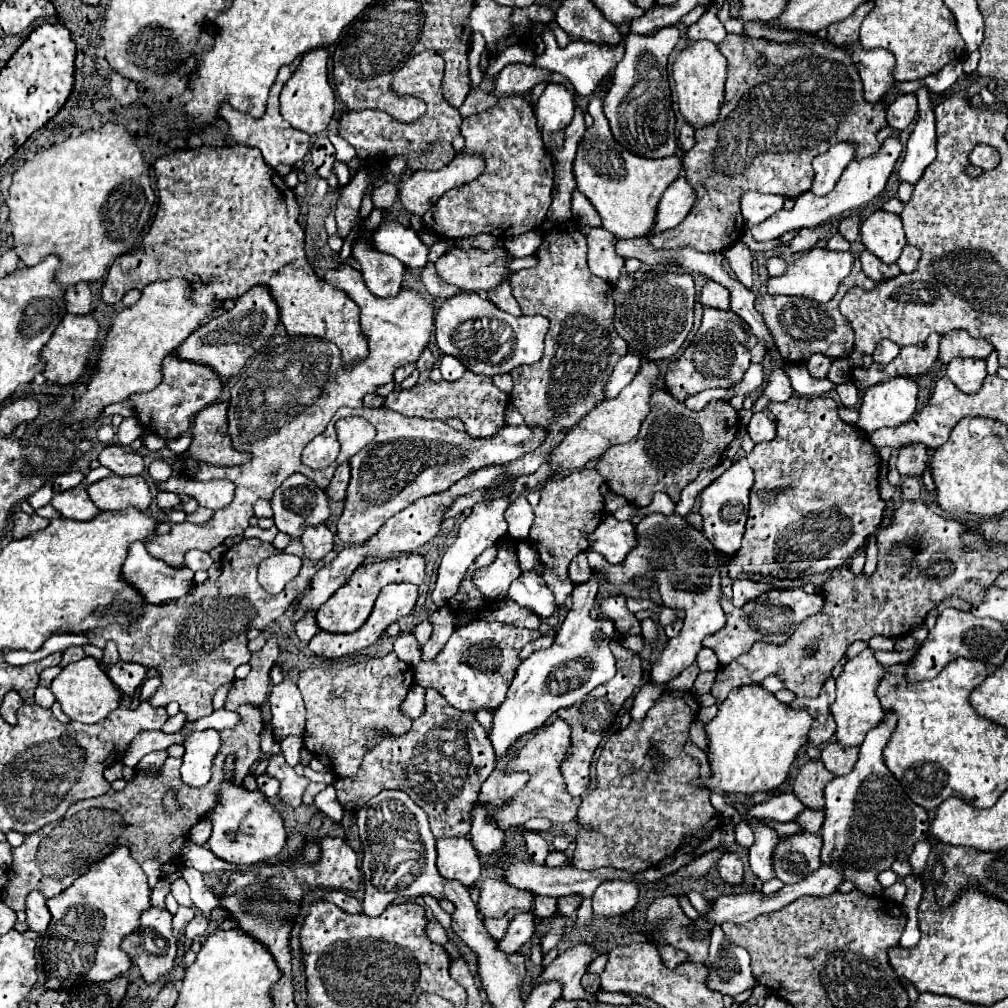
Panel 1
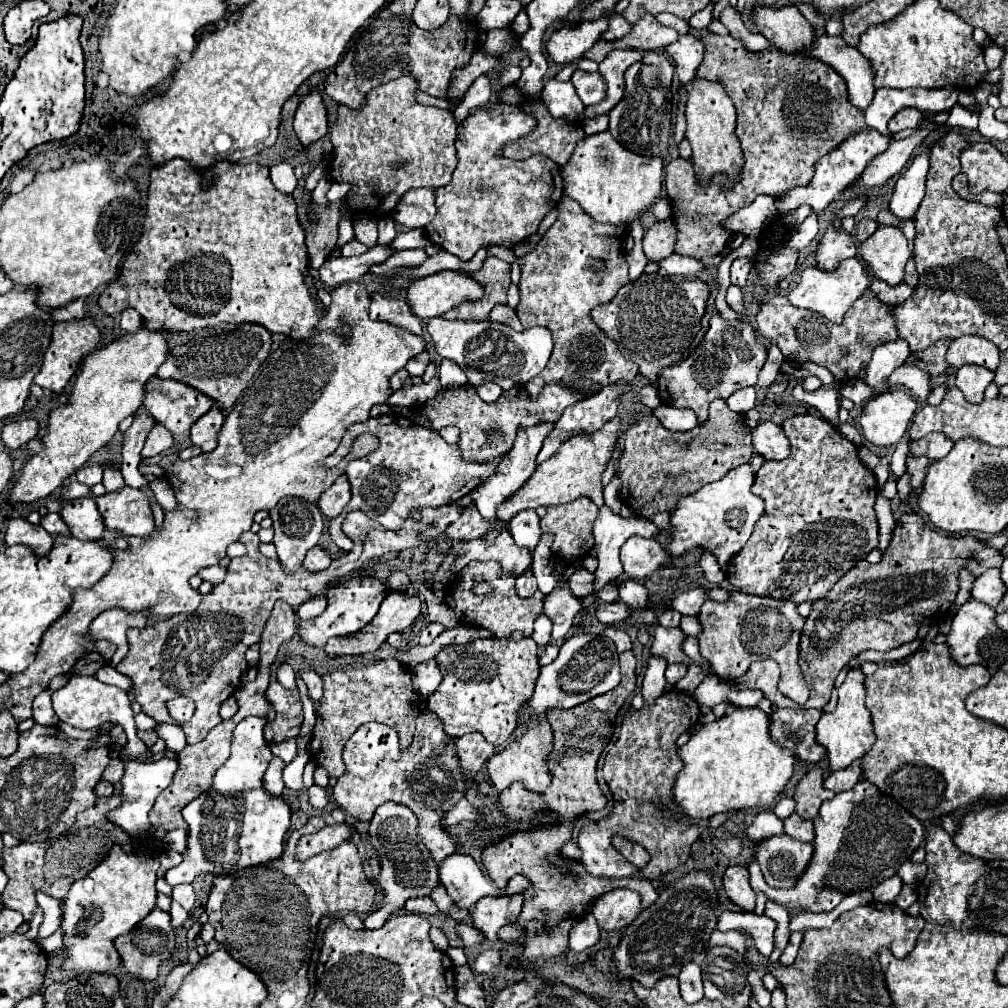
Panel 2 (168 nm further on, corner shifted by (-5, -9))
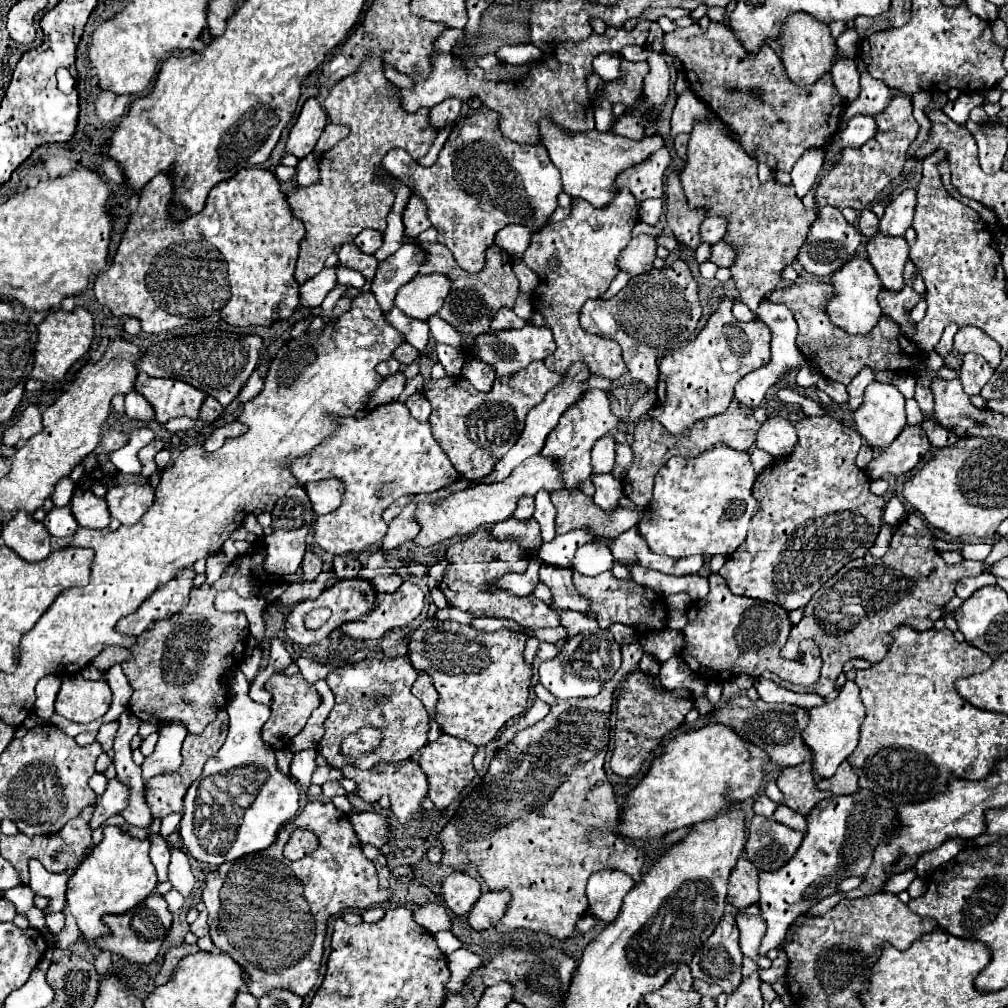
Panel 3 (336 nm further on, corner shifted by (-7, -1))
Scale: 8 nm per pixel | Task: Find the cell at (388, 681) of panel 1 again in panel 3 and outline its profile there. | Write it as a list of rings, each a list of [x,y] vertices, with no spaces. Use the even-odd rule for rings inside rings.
[[[406,657],[362,659],[358,663],[348,663],[344,667],[336,667],[326,677],[326,683],[336,697],[336,705],[324,723],[326,733],[324,733],[322,741],[318,743],[318,753],[324,755],[324,759],[332,767],[340,769],[340,767],[348,765],[348,757],[340,749],[342,739],[346,735],[358,731],[360,727],[372,725],[382,731],[384,739],[382,739],[380,747],[376,747],[374,753],[362,755],[362,759],[360,759],[362,763],[356,767],[370,769],[376,761],[398,763],[398,761],[410,759],[420,747],[424,747],[428,743],[428,731],[430,731],[430,719],[428,719],[428,713],[424,713],[424,705],[420,705],[420,699],[416,699],[410,693],[416,677],[418,677],[418,673],[412,669],[412,665]]]

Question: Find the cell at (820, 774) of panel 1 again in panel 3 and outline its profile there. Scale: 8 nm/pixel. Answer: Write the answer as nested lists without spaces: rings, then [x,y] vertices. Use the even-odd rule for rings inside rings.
[[[800,763],[796,767],[782,769],[778,775],[778,787],[784,795],[782,803],[804,817],[816,807],[818,801],[832,797],[832,793],[816,789],[810,763]]]

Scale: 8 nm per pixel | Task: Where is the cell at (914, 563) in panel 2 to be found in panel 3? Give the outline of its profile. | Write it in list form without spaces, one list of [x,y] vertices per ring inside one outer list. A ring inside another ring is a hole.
[[[914,513],[908,515],[908,521],[900,523],[894,531],[890,547],[882,559],[866,553],[860,559],[846,563],[836,575],[832,575],[814,595],[812,601],[804,607],[804,617],[794,629],[790,629],[787,643],[781,649],[785,659],[798,660],[799,644],[804,639],[814,639],[824,657],[822,677],[814,687],[802,687],[782,681],[770,671],[762,677],[772,679],[774,683],[798,691],[798,693],[816,693],[826,697],[834,691],[836,679],[842,673],[842,667],[850,659],[866,659],[878,663],[892,641],[890,633],[908,623],[916,631],[932,629],[930,613],[938,607],[944,607],[956,593],[954,587],[960,579],[982,573],[982,563],[956,563],[948,565],[934,549],[934,537],[922,519]]]

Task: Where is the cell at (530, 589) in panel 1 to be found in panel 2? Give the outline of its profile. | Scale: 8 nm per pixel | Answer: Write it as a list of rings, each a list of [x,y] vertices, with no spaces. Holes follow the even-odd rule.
[[[526,569],[520,577],[516,577],[516,593],[520,597],[530,597],[530,595],[534,595],[536,589],[538,589],[538,585],[536,585],[534,575],[532,575],[530,569]]]

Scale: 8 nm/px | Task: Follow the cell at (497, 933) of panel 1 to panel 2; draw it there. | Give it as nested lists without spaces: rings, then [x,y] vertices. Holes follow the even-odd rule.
[[[458,924],[456,926],[456,932],[462,938],[463,943],[469,947],[477,947],[485,940],[482,932],[473,926]]]

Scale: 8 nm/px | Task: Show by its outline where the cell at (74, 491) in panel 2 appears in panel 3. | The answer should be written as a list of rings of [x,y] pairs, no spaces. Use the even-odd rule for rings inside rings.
[[[70,477],[62,479],[62,481],[56,485],[56,491],[54,491],[54,495],[52,495],[54,505],[56,505],[56,507],[64,507],[64,505],[68,505],[72,493],[74,493],[74,481],[72,481]]]

